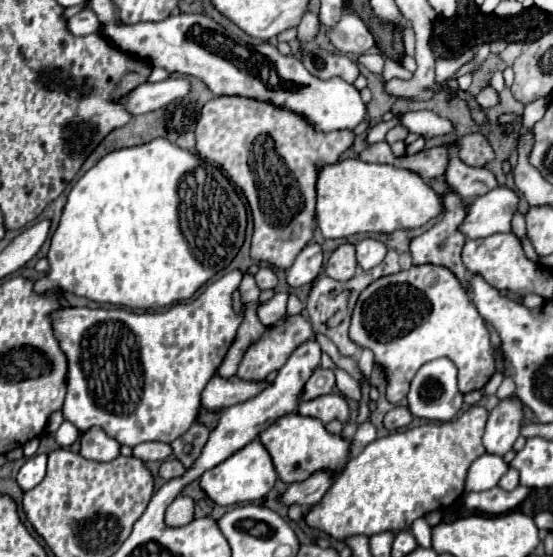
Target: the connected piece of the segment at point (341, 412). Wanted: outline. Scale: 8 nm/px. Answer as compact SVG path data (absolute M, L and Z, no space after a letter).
M326 394L326 396L318 396L310 402L302 402L298 406L298 412L302 416L312 416L312 418L318 416L324 424L328 424L332 420L340 420L340 422L350 420L350 408L342 394Z

